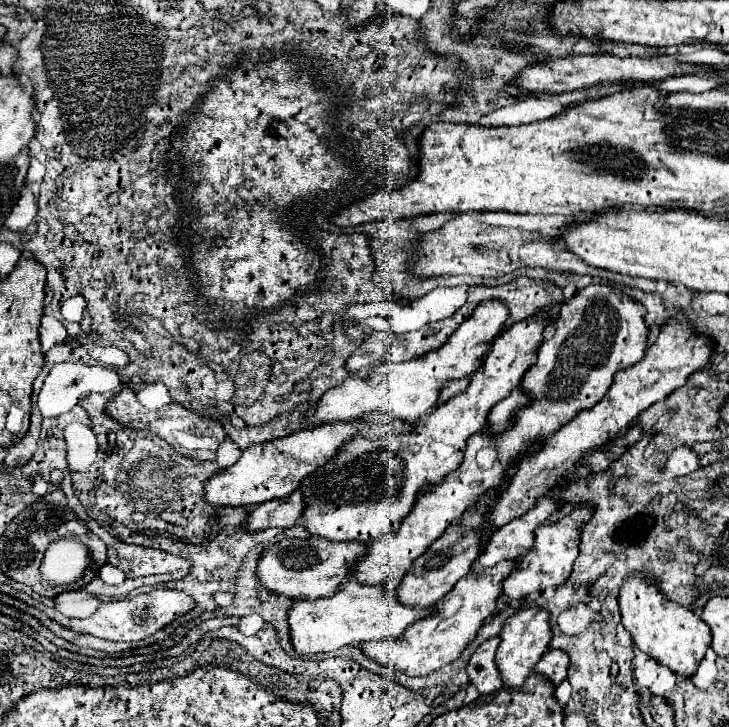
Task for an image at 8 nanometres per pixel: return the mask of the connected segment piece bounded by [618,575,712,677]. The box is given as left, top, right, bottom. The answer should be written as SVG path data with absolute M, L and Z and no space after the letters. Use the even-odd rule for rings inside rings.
M632 575L622 585L618 595L622 625L632 633L634 645L642 653L670 667L676 675L692 677L700 661L704 659L708 647L712 645L712 631L694 611L684 609L672 603L670 599L666 599L652 583L654 583L652 577Z

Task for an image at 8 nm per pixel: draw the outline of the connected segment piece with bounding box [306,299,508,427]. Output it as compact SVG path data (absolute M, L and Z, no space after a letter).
M494 299L480 303L474 313L452 333L452 337L436 351L428 351L426 355L404 363L382 363L370 369L366 379L348 377L344 383L328 389L312 407L312 417L306 415L308 427L338 421L360 421L364 419L364 415L374 411L390 413L398 421L416 425L422 415L426 415L432 407L438 405L440 391L446 383L450 383L452 379L468 377L482 365L484 353L490 349L490 341L500 335L506 319L508 307L502 301Z

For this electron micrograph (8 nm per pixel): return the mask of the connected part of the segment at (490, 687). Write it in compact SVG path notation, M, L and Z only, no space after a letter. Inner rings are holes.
M500 637L484 641L474 651L474 655L470 657L470 661L466 665L468 679L480 691L480 695L492 695L502 687L502 679L496 669L496 663L494 663L494 653L496 653L498 643L500 643Z

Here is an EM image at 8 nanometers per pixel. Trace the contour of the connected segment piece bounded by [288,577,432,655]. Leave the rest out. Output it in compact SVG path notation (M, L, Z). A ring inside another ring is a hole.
M352 577L338 585L332 597L324 599L294 599L288 611L290 643L302 655L316 655L340 649L344 645L356 645L362 641L396 639L408 625L426 617L432 609L408 609L392 595L392 585L360 585Z

